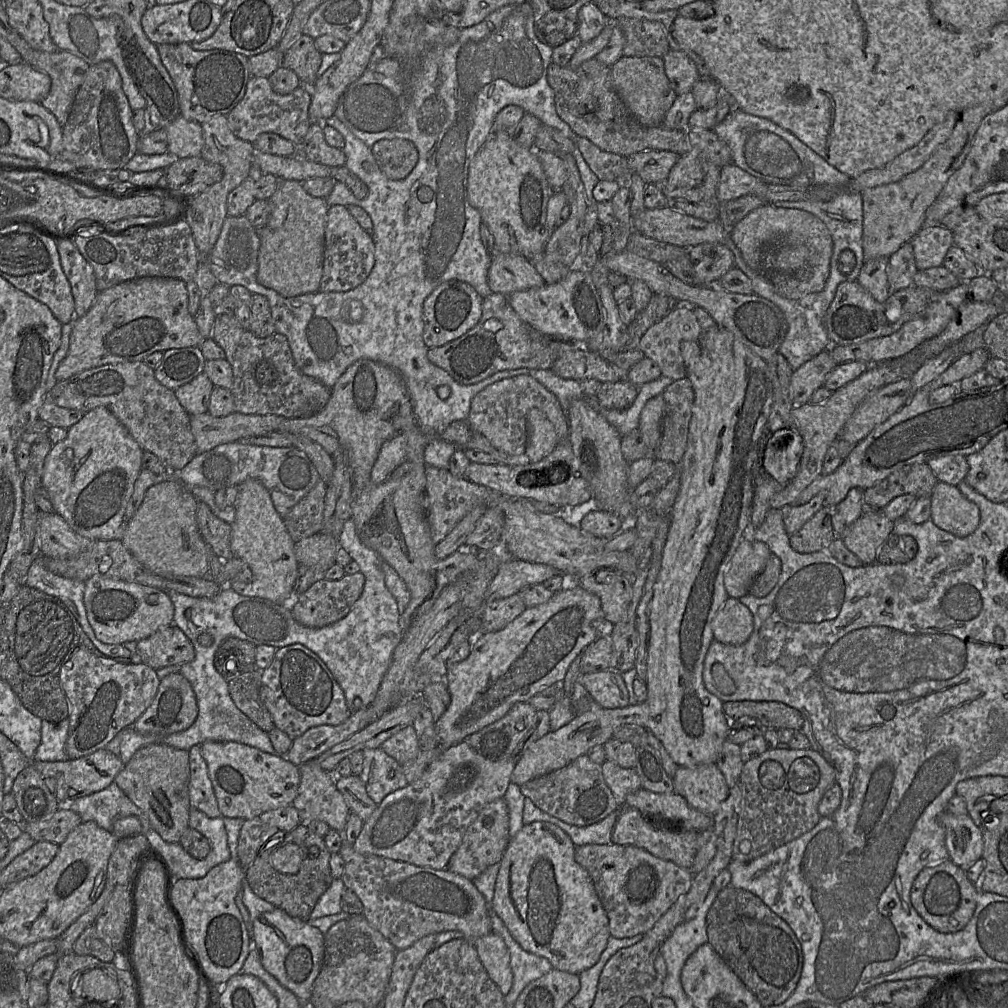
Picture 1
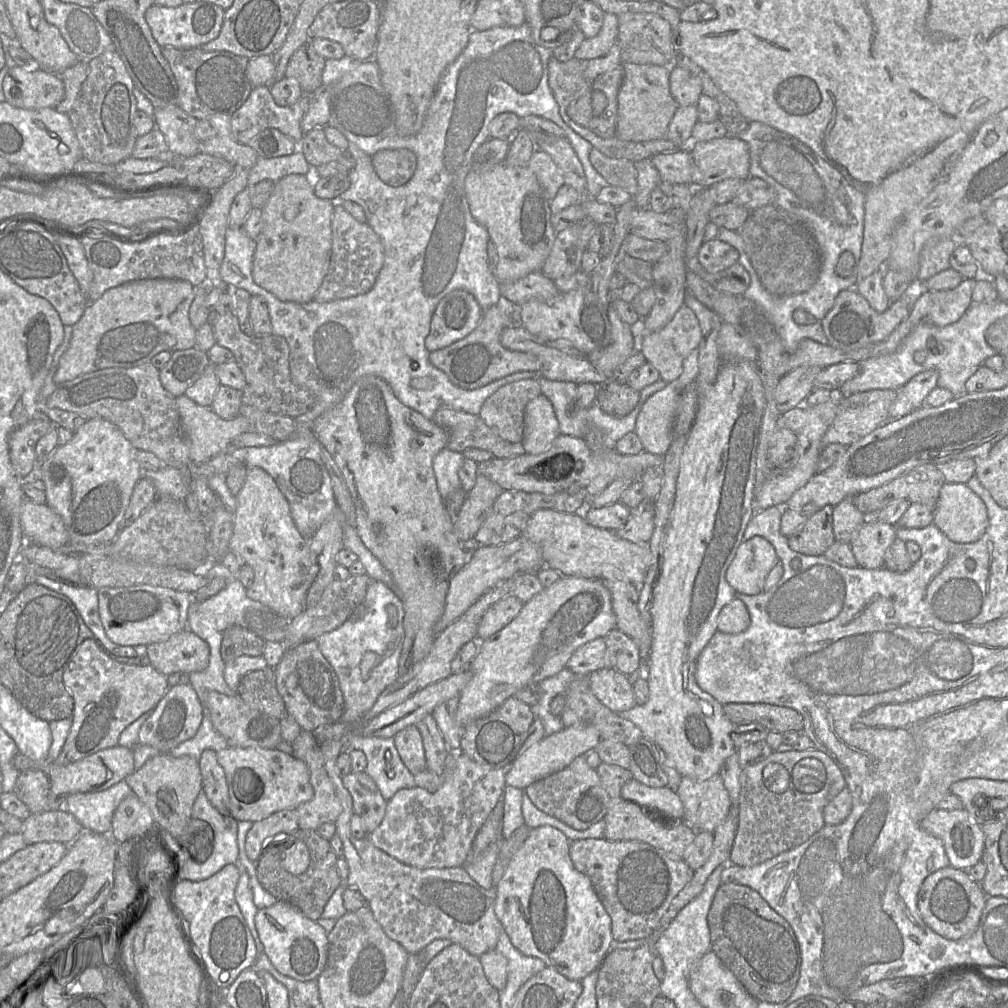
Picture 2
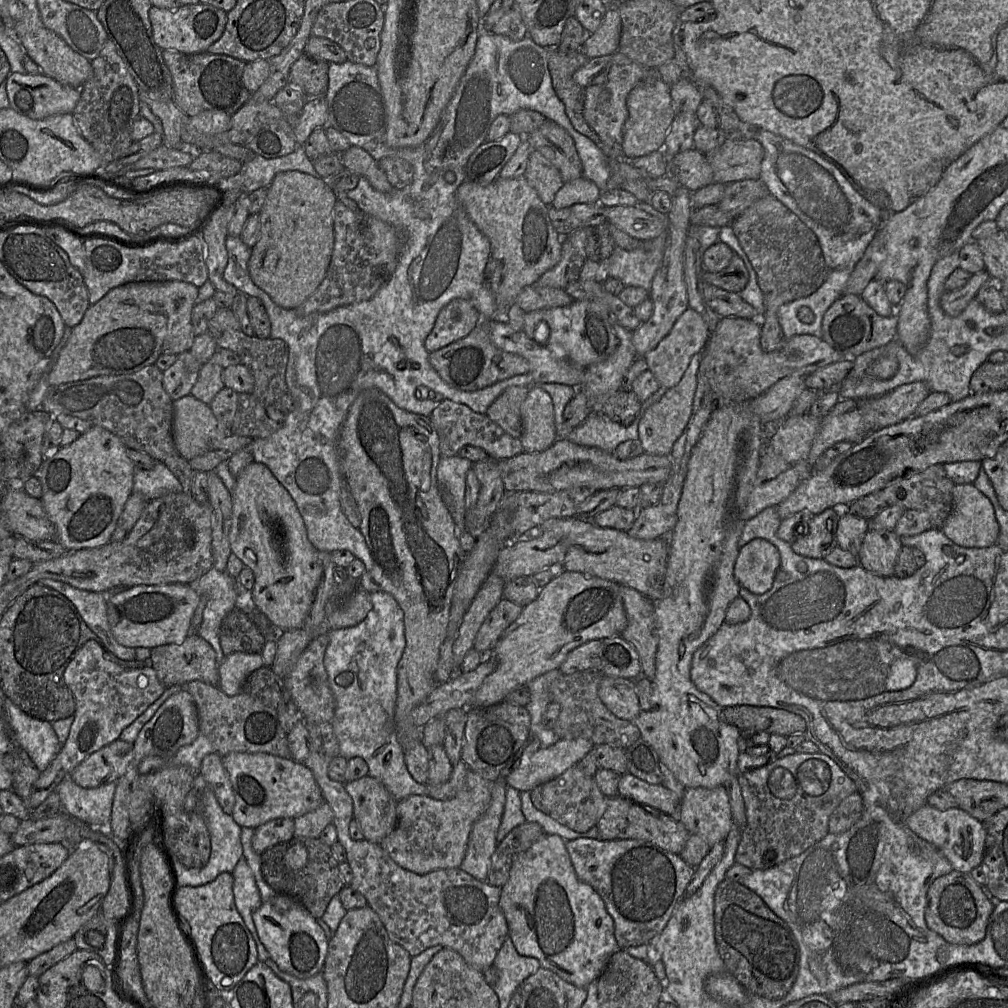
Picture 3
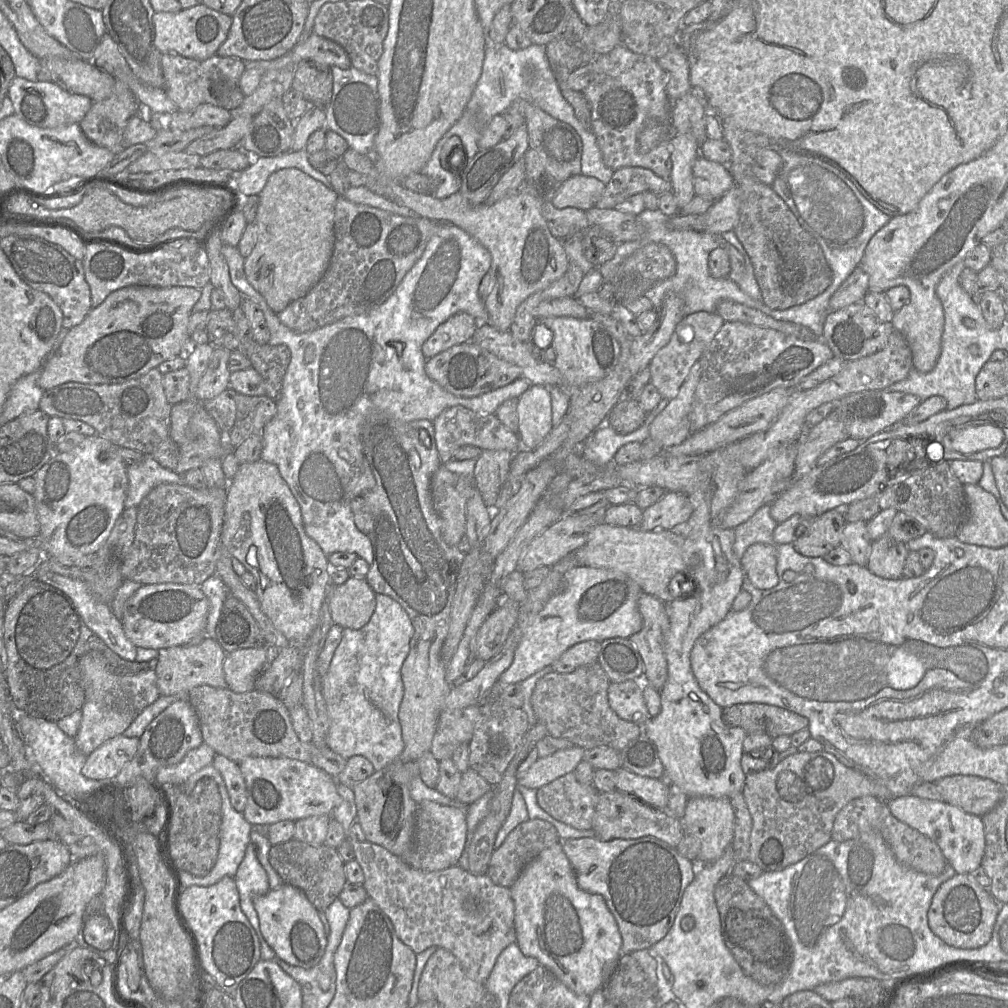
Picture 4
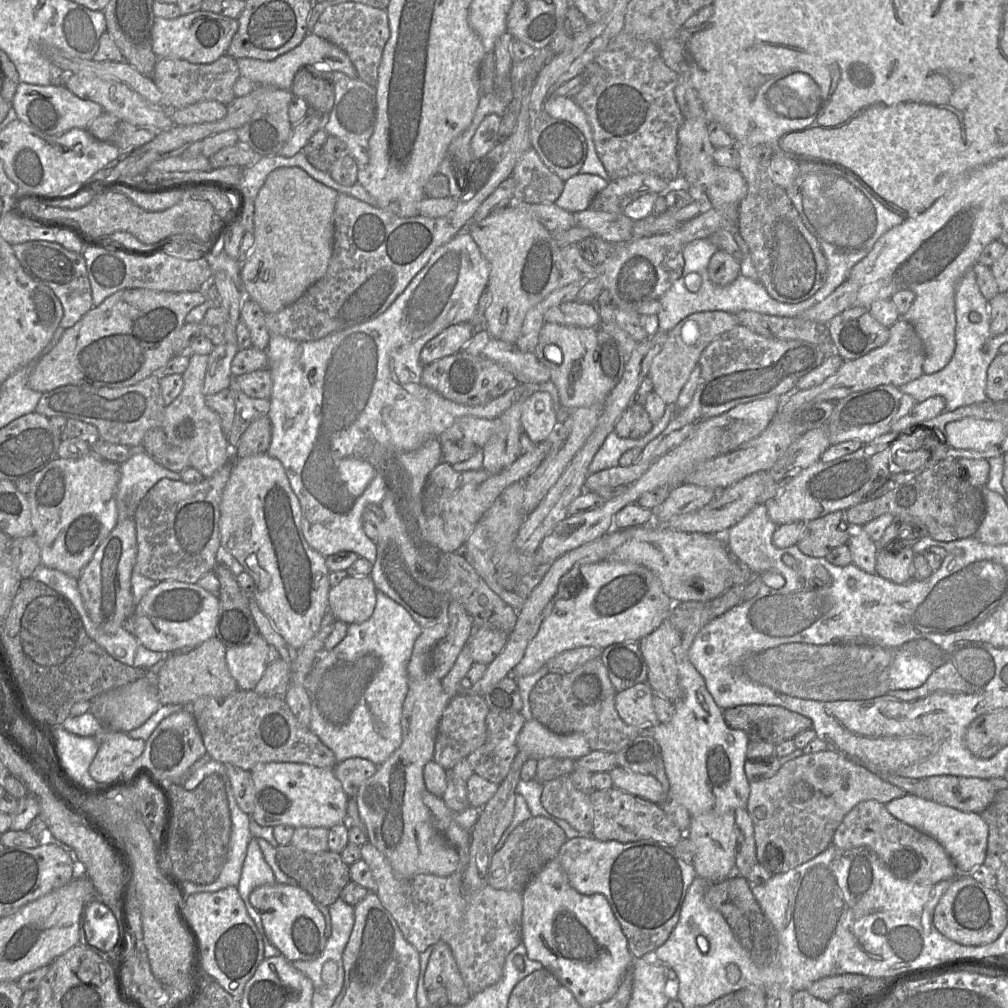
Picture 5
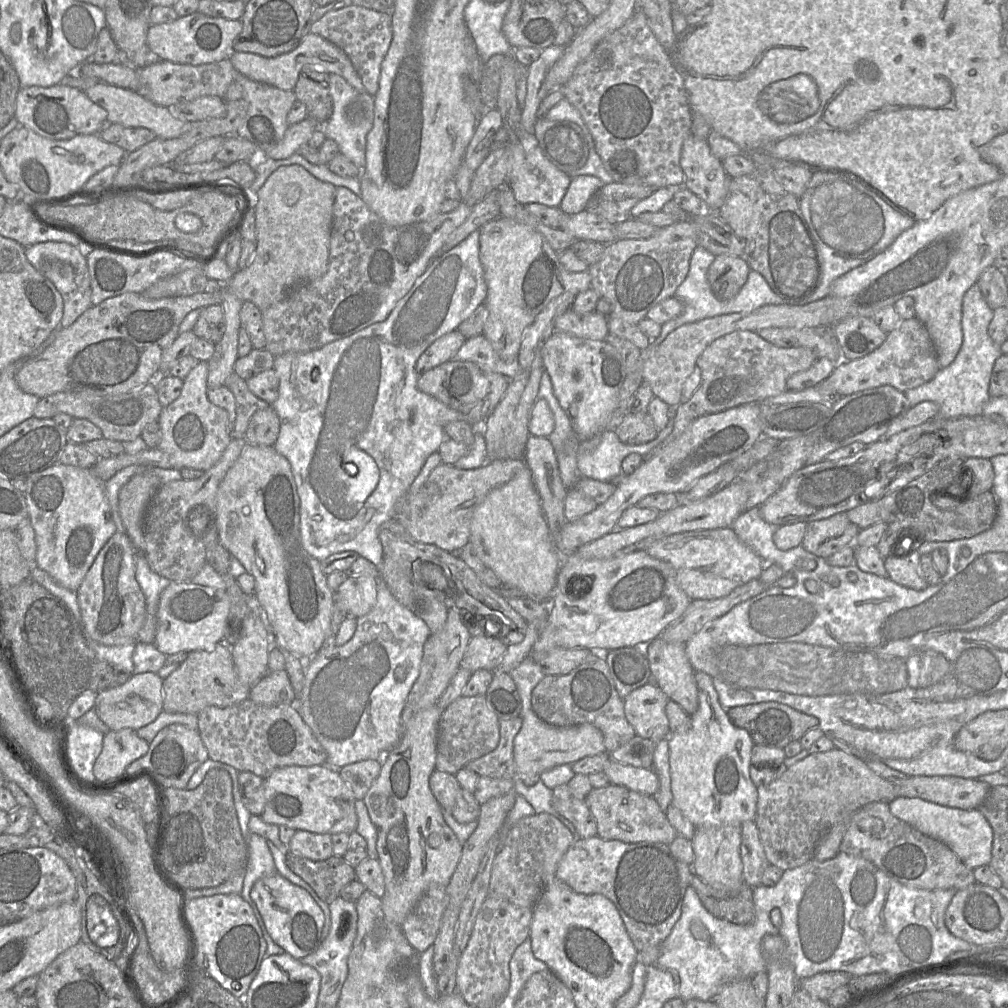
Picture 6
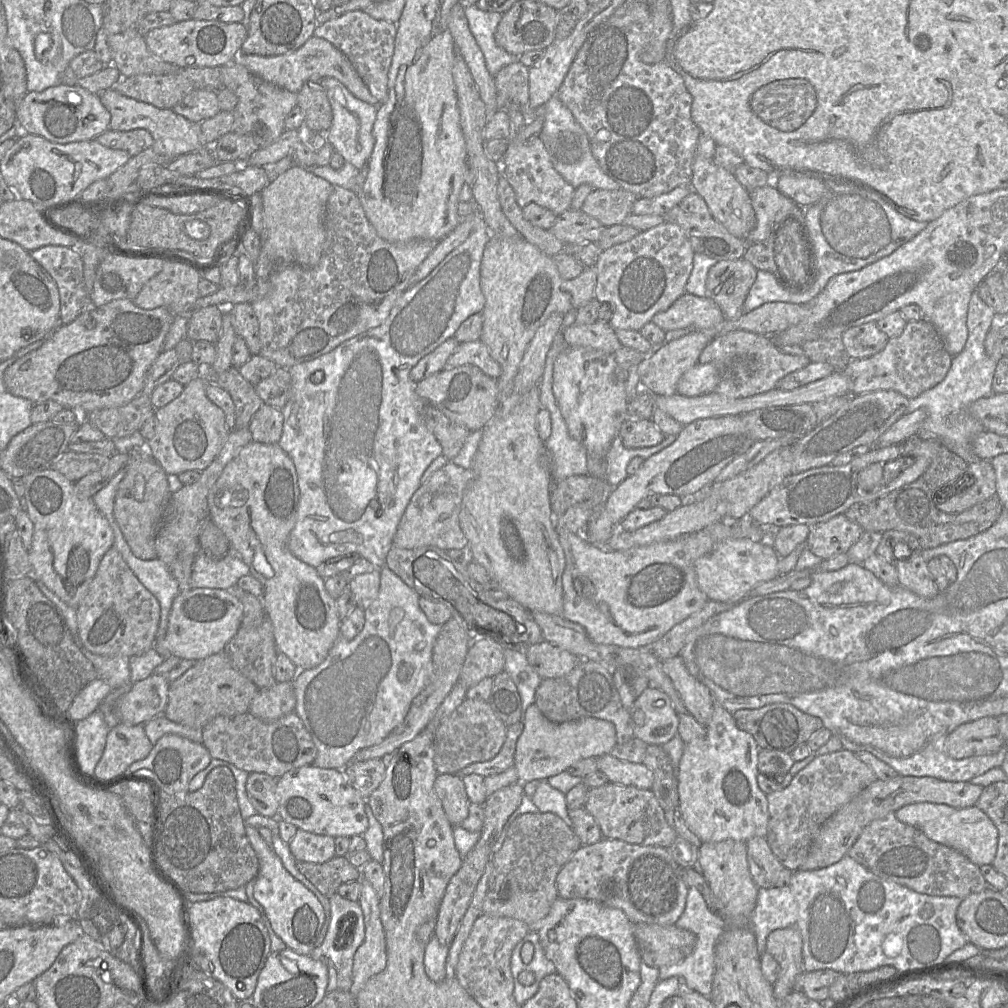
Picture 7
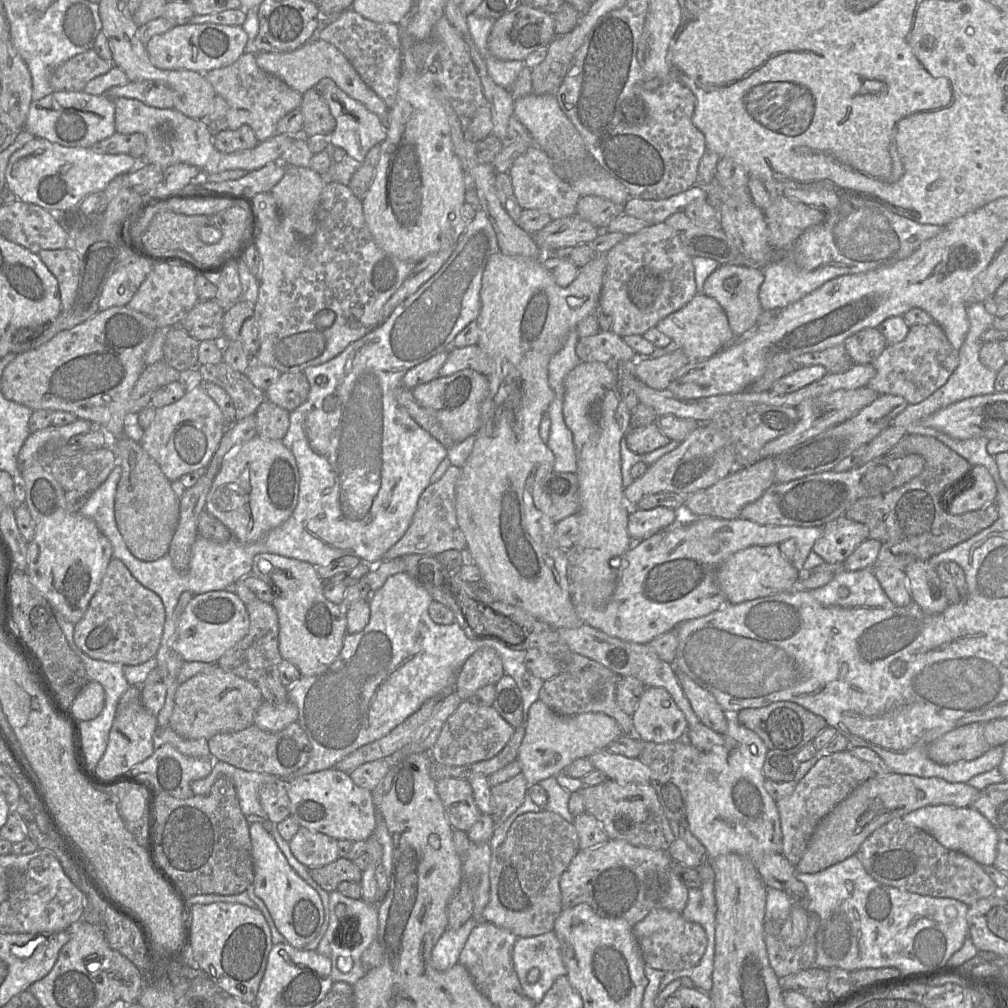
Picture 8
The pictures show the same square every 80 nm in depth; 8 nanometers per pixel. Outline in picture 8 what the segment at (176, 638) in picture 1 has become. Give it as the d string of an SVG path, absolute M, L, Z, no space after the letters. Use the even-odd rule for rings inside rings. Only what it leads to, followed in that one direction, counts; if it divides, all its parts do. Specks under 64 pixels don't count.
M215 663L178 686L169 726L183 738L208 740L217 734L238 732L253 725L256 711L263 701L256 685L224 671Z

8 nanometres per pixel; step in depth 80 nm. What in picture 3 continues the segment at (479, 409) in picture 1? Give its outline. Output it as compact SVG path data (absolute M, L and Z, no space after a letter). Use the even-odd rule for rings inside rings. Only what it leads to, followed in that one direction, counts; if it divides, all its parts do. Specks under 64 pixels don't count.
M531 386L506 388L488 407L487 417L500 426L507 434L519 439L522 433L520 407Z

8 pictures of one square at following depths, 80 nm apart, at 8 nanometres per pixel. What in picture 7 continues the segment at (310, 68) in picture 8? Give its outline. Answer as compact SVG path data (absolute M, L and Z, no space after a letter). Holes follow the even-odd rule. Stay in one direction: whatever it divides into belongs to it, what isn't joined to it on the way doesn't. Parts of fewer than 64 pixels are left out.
M312 36L297 50L278 56L249 55L240 52L234 61L259 78L293 93L298 93L309 80L332 77L340 81L356 98L377 107L379 105L348 58L323 38Z

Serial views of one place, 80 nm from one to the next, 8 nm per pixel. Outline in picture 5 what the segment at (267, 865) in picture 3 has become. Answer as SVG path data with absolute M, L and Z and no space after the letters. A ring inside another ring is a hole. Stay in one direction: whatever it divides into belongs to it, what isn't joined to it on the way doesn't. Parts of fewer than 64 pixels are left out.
M292 843L279 845L276 847L276 862L287 876L297 882L298 886L326 907L339 898L342 889L351 881L349 865L343 861L339 853L330 850L311 853L299 850Z

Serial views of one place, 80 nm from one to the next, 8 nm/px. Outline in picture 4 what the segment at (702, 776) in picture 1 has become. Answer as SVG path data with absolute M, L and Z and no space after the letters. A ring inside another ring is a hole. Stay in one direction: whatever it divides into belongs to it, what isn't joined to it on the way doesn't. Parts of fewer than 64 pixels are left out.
M689 797L680 819L685 834L692 834L700 841L696 863L707 864L717 860L731 845L734 836L734 812L728 797Z

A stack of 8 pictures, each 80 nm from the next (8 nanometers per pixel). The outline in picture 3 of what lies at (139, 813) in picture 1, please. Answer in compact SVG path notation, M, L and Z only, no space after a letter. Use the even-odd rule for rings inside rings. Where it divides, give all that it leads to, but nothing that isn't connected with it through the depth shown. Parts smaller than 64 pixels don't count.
M70 777L56 787L62 811L91 827L108 827L117 780L96 788L83 788Z

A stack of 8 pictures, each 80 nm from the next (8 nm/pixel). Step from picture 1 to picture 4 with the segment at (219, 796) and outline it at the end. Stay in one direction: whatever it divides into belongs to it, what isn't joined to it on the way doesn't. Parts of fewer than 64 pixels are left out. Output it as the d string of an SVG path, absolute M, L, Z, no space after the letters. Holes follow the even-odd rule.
M247 757L239 763L245 780L247 803L244 818L251 825L271 825L282 820L297 821L318 815L331 815L339 805L336 777L291 758Z

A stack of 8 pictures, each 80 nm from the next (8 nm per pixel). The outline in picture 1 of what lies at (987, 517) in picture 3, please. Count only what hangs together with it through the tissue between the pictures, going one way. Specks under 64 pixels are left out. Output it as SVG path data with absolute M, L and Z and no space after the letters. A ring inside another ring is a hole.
M937 482L930 500L931 520L938 528L957 537L966 537L978 527L978 506L968 500L957 486Z

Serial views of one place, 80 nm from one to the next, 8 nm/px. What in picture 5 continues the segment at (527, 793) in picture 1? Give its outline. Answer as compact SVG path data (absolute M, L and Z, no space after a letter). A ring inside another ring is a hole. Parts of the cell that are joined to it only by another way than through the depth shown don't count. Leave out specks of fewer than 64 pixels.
M570 775L557 777L542 785L540 801L544 809L568 822L575 830L591 835L593 814L589 792L576 789Z

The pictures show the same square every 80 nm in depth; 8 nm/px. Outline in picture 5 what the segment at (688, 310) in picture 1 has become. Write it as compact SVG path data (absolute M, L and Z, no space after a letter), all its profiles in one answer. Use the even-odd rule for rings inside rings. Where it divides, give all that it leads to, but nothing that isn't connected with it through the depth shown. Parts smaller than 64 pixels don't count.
M725 311L698 312L689 315L668 332L667 340L660 352L653 358L648 375L655 391L667 405L675 405L681 390L702 351L719 335L740 325L735 313Z

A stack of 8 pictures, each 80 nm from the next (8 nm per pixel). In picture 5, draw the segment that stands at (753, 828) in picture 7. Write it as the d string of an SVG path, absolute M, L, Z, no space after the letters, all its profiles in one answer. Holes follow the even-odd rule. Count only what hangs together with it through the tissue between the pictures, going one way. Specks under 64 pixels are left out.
M689 625L681 633L681 643L675 649L675 656L683 696L673 702L675 711L672 719L667 723L659 723L652 731L669 780L669 791L691 816L746 808L750 793L749 781L744 772L749 738L743 730L727 726L723 710L716 705L703 677L688 658L692 642L702 627Z

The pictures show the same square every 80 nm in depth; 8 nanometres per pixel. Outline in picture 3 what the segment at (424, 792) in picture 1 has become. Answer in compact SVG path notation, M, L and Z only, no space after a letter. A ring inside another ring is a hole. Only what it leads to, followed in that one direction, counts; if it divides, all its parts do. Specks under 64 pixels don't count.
M469 770L463 787L448 800L437 800L429 795L411 795L398 801L397 824L380 845L397 864L418 874L459 867L473 824L491 802L492 783Z

